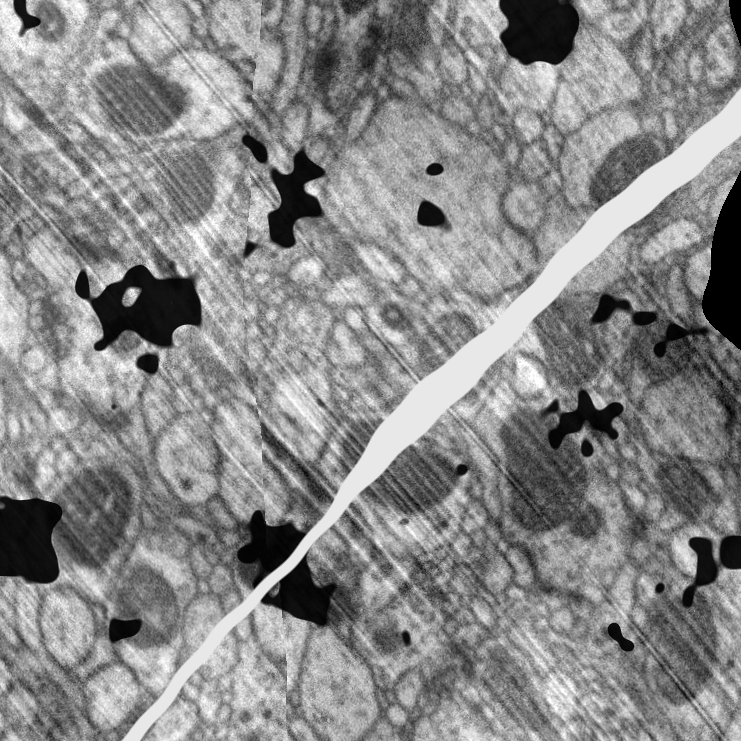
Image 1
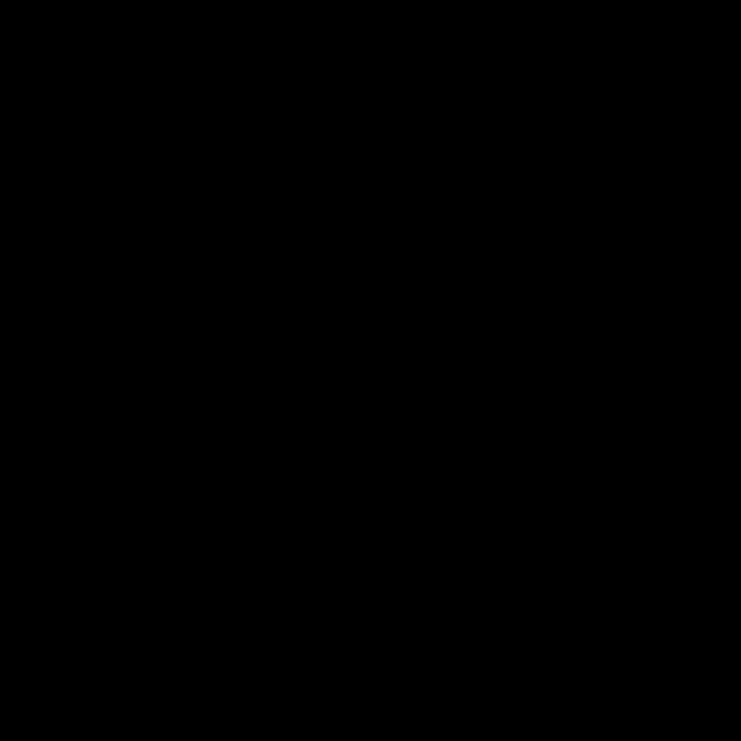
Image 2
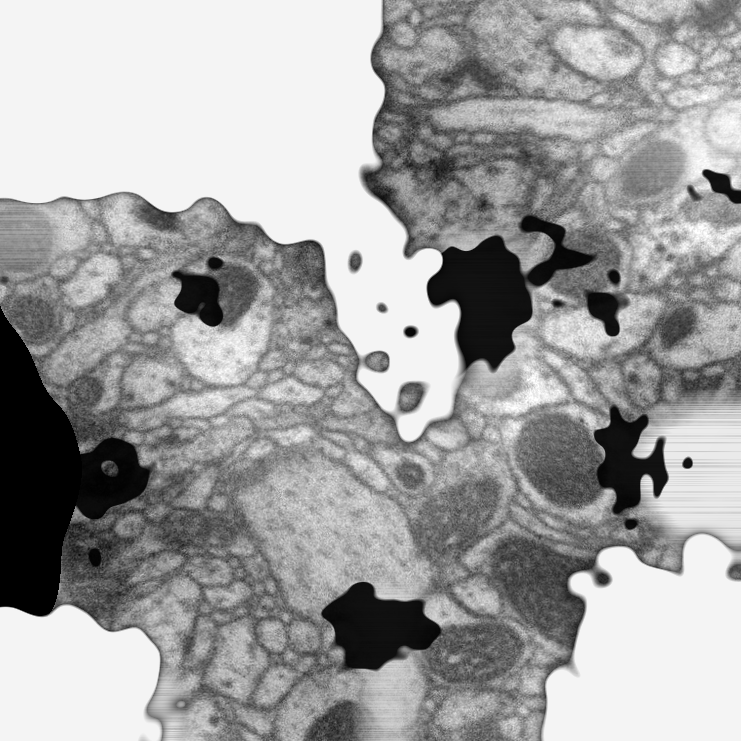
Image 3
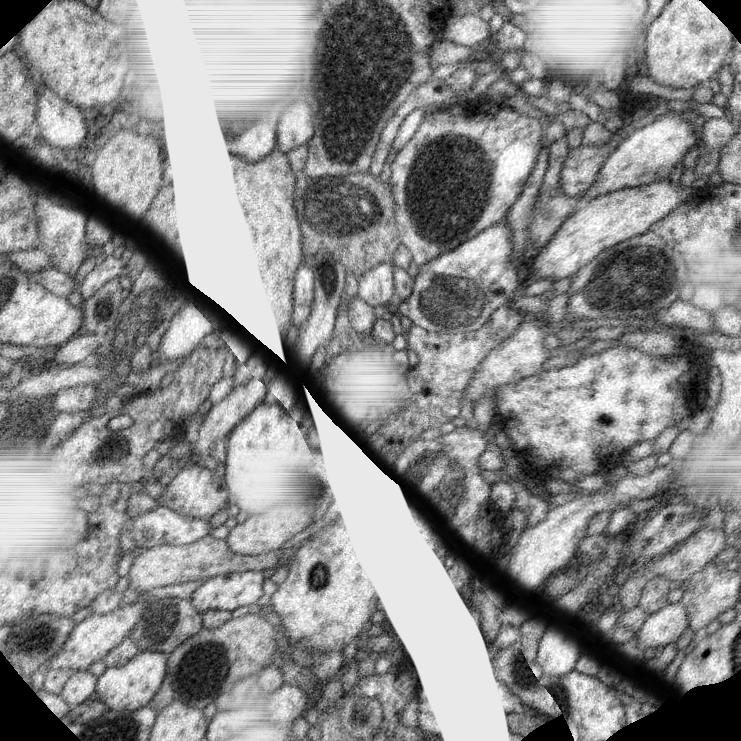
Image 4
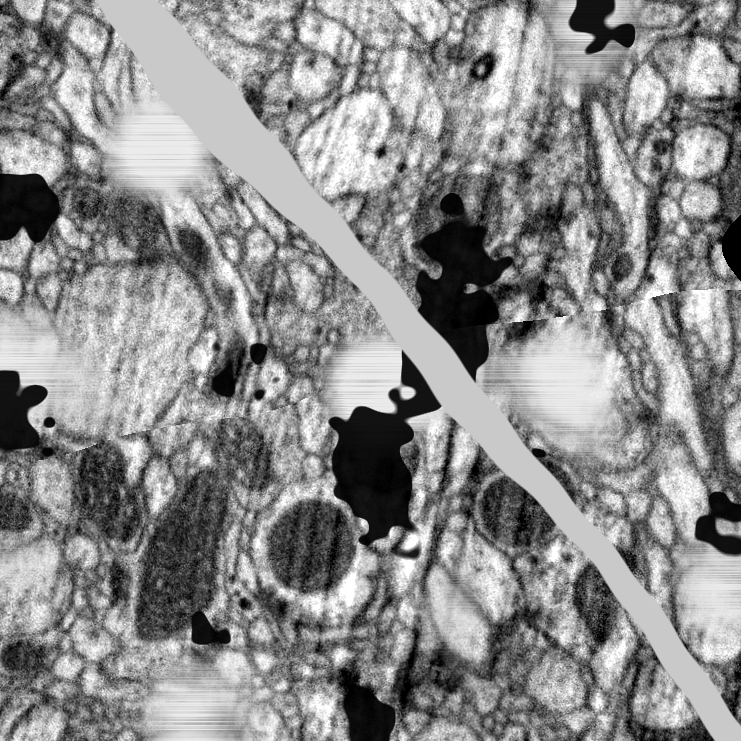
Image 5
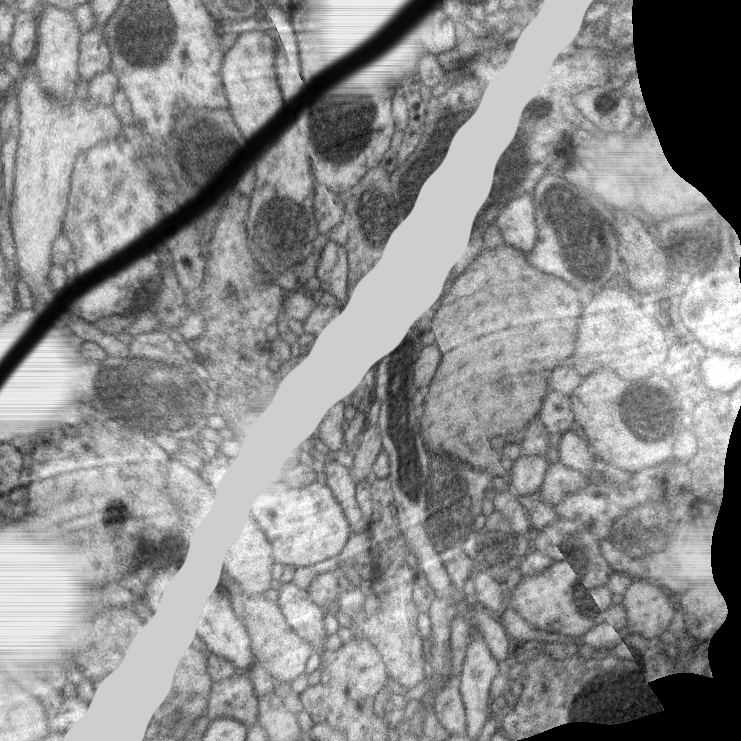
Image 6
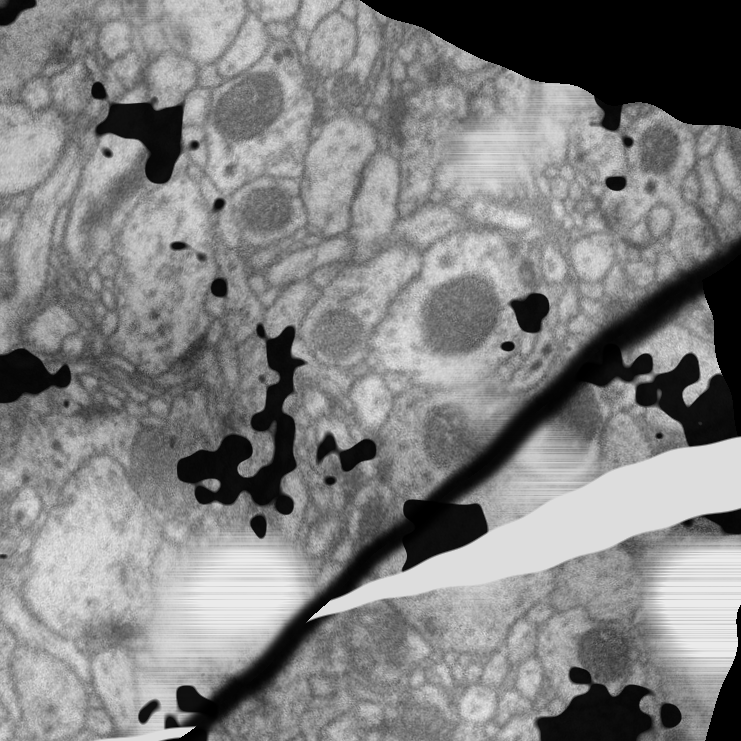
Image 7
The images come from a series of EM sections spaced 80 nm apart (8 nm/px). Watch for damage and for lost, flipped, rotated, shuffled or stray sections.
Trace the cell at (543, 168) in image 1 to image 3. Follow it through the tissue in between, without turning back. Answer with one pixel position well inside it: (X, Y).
(303, 634)

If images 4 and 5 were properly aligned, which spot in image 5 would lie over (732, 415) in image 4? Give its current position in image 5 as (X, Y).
(676, 421)

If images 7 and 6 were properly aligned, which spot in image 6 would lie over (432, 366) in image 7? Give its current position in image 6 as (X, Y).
(339, 171)

